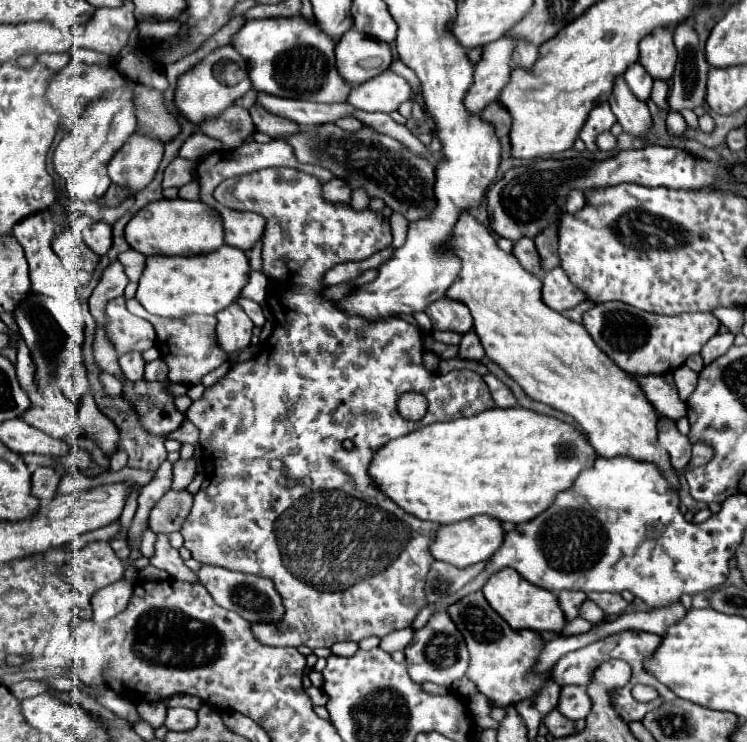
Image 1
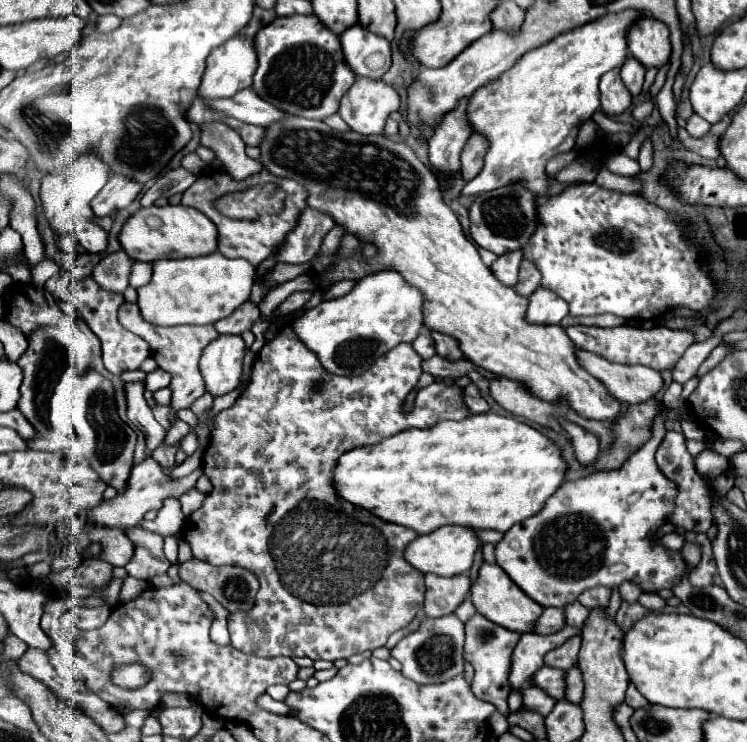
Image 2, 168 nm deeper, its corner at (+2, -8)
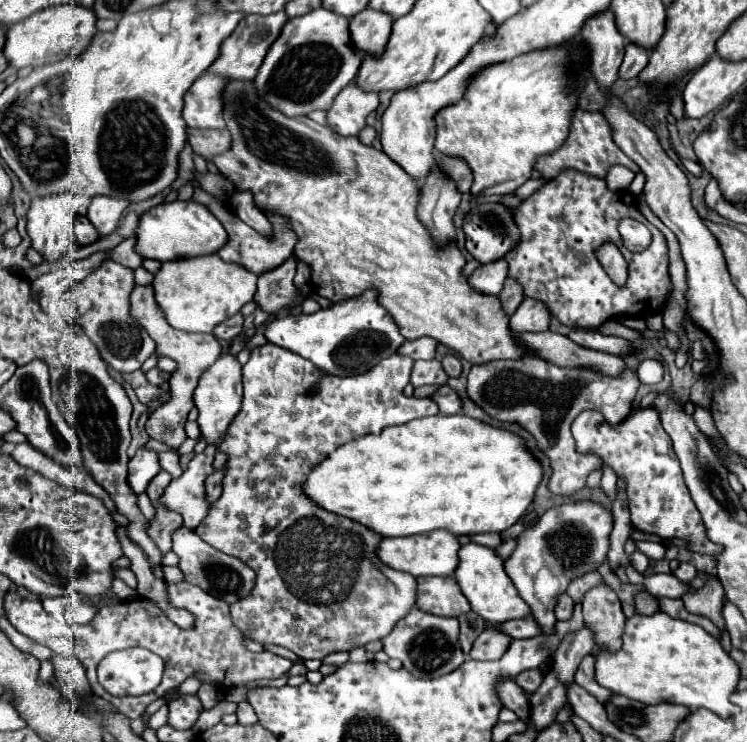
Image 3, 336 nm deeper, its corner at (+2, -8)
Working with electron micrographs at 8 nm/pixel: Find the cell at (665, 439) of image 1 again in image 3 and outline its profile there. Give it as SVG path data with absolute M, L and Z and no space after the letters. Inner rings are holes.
M635 408L635 412L617 426L607 424L601 412L585 410L571 424L571 432L579 454L599 456L603 466L609 466L619 478L625 480L627 508L633 528L661 538L685 540L687 548L697 554L719 556L723 552L723 546L707 538L701 514L683 482L679 460L671 450L671 438L667 438L655 408Z

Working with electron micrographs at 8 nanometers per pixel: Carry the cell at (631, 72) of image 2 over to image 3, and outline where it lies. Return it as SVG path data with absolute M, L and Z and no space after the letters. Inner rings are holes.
M629 42L625 48L623 64L619 68L619 76L625 80L637 78L637 74L647 66L647 60L649 60L649 50L647 48L643 50L643 46Z

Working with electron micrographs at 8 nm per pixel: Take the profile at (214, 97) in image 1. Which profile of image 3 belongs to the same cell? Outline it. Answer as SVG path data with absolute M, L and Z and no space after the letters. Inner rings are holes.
M285 10L281 12L273 12L267 16L259 16L259 14L251 14L245 16L239 24L237 30L223 42L221 46L221 54L219 58L211 64L209 70L215 70L217 74L223 74L225 78L239 78L239 80L251 80L255 78L255 74L259 72L259 66L269 50L269 46L279 38L285 22L287 22L287 14Z

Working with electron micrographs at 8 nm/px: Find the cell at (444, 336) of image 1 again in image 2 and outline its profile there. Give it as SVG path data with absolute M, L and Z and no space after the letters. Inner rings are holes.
M421 334L421 336L413 342L413 348L415 348L415 352L417 352L421 358L425 358L425 360L437 354L437 352L435 352L435 342L433 342L433 338L431 338L429 334Z

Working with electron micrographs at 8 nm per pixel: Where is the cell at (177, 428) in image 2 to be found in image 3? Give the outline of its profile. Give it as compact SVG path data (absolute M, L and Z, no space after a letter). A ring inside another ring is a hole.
M163 452L163 454L159 454L159 462L161 462L163 470L167 470L169 474L173 474L173 478L179 478L183 474L183 470L179 466L179 454Z

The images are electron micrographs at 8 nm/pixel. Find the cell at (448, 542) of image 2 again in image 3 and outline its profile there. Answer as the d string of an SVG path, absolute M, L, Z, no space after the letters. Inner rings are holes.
M435 530L431 534L417 534L407 538L383 538L375 554L385 566L419 578L419 576L451 576L459 562L457 550L459 542L453 534L447 534L447 530Z

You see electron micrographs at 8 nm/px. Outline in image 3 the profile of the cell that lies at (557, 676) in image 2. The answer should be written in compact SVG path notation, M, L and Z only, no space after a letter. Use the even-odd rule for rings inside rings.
M525 670L525 672L517 674L515 682L517 682L527 694L531 694L533 690L537 690L537 688L541 686L541 682L543 682L543 672L541 672L541 670Z

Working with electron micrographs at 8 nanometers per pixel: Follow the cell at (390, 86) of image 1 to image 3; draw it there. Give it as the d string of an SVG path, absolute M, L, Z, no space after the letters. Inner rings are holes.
M355 84L345 86L327 110L327 126L339 136L357 136L367 126L367 116L379 106L377 94L365 92Z

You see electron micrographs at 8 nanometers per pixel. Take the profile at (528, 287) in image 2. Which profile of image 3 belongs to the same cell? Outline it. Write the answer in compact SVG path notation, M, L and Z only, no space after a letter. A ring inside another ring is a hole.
M507 278L503 290L501 290L501 294L497 298L501 300L501 306L505 308L507 316L511 316L517 310L517 306L521 304L521 300L523 300L523 290L521 290L521 286L515 280Z

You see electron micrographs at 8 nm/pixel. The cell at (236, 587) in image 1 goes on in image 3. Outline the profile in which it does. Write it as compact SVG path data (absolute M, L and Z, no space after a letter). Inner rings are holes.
M185 526L177 528L173 532L173 552L179 556L179 568L183 570L187 582L197 584L207 594L219 600L225 600L227 604L233 604L239 598L245 598L255 586L255 572L245 562L215 550L213 546L203 542L195 530L189 530Z

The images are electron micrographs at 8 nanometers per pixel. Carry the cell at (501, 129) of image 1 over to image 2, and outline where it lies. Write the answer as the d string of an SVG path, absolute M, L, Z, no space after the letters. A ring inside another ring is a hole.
M473 134L463 152L461 152L461 172L463 172L463 178L465 180L473 180L481 168L483 168L483 158L485 154L489 152L489 142L487 138L483 138L483 134Z

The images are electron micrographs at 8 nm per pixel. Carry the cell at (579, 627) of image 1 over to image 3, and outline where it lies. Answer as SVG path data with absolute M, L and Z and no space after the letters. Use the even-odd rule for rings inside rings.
M589 654L589 656L585 656L581 660L581 664L579 664L577 672L575 672L575 682L579 686L583 686L587 692L591 692L599 702L607 702L611 692L609 690L601 690L601 686L593 678L593 668L595 668L595 658L593 658L593 654Z

